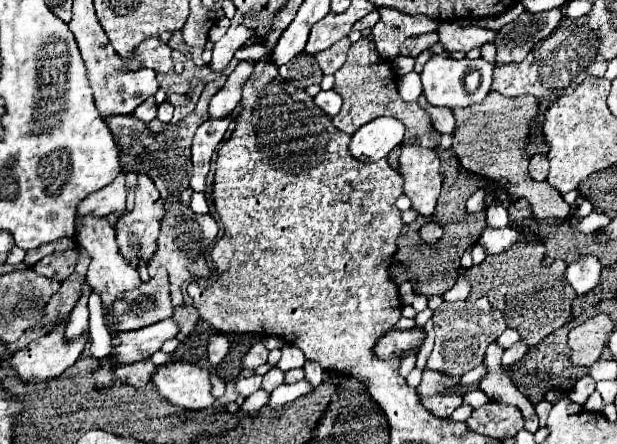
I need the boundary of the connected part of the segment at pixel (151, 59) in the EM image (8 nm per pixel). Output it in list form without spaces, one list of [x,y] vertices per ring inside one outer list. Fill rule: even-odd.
[[[147,38],[135,50],[133,58],[123,58],[123,64],[127,66],[127,70],[137,70],[139,66],[145,66],[145,68],[165,74],[173,66],[171,48],[163,44],[159,38]]]

